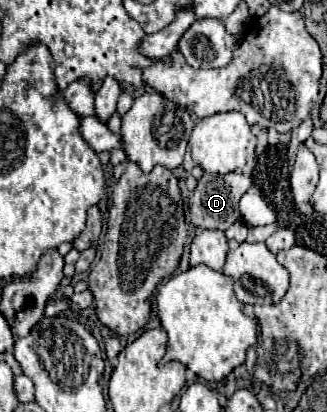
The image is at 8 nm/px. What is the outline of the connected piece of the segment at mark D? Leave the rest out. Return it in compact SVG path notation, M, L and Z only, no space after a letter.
M229 172L225 176L203 174L189 200L191 222L197 228L227 230L235 220L239 220L239 198L251 186L253 180L241 172Z

